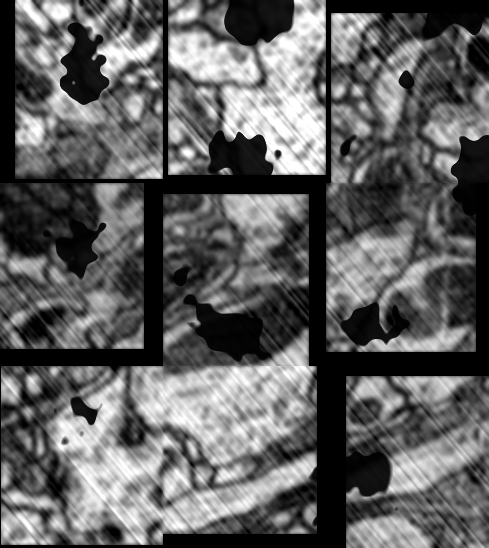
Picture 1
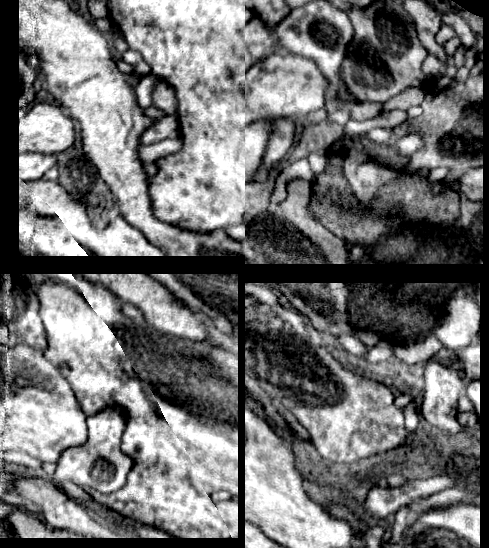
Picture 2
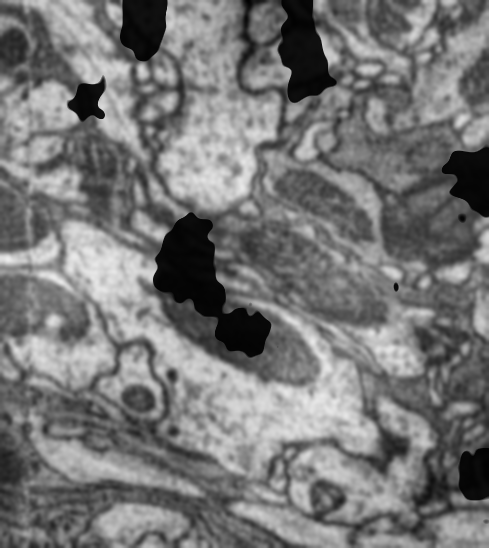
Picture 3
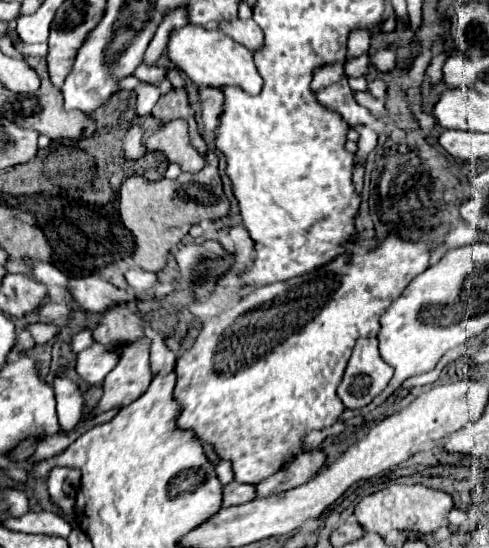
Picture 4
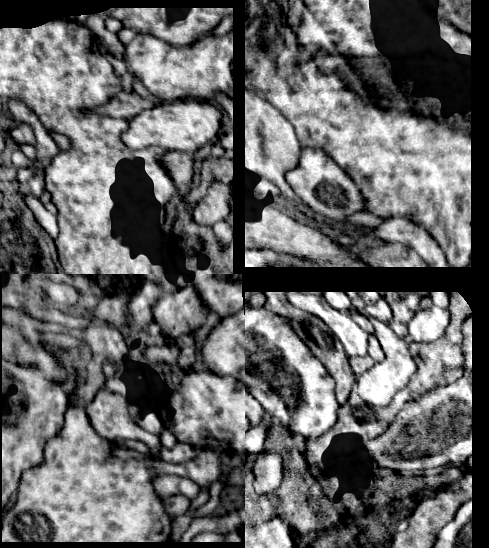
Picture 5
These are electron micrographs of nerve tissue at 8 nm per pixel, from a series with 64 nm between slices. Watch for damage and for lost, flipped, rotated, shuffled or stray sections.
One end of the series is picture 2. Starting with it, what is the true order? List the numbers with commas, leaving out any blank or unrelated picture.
2, 3, 1, 4, 5

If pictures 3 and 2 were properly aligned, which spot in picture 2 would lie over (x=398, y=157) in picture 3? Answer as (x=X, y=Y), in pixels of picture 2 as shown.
(x=363, y=213)

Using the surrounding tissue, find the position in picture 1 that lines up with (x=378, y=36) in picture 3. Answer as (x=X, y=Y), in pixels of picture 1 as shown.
(x=125, y=32)

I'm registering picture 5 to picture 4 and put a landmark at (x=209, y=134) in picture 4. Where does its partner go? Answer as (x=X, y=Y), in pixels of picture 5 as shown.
(x=191, y=185)

